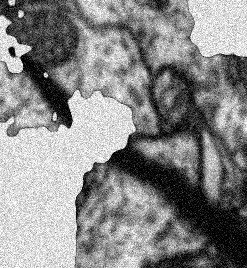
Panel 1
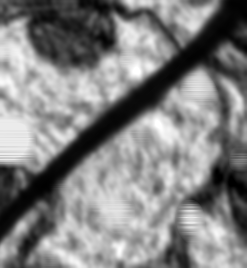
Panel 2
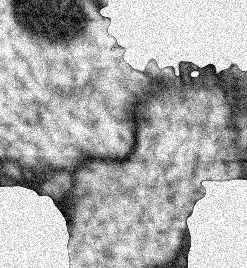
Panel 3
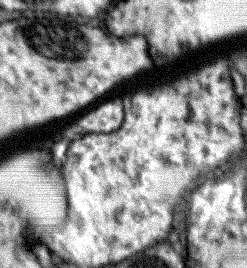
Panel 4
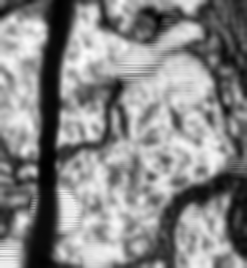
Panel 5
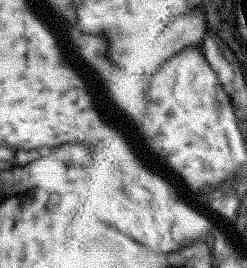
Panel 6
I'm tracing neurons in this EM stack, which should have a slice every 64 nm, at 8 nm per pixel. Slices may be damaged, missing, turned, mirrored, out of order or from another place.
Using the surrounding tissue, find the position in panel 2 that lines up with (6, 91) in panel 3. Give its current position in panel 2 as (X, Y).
(19, 105)

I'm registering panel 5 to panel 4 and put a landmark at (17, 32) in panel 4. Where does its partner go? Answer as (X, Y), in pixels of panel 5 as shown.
(37, 15)

